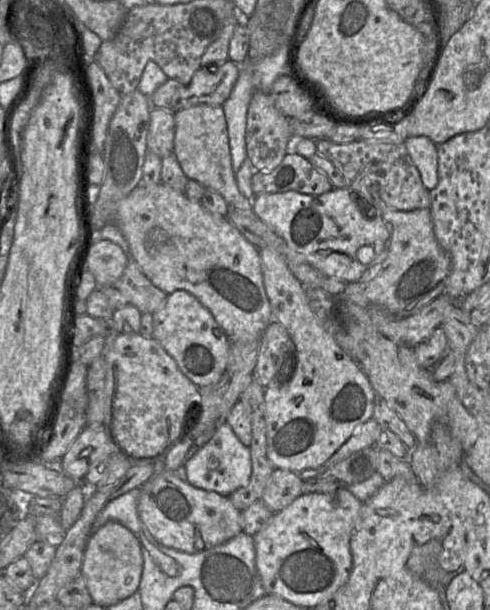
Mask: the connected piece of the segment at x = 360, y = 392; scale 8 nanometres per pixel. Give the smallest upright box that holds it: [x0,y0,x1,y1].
[259,247,376,473]

